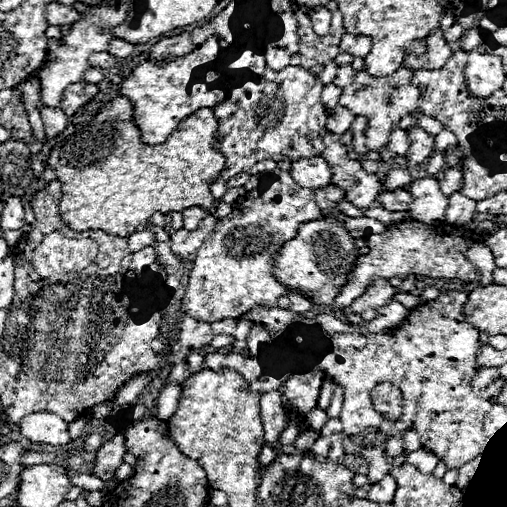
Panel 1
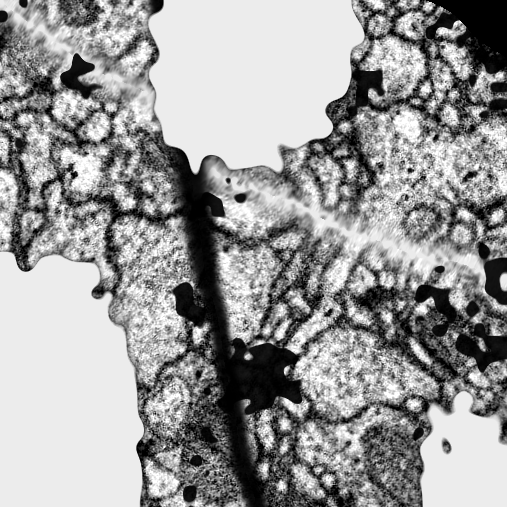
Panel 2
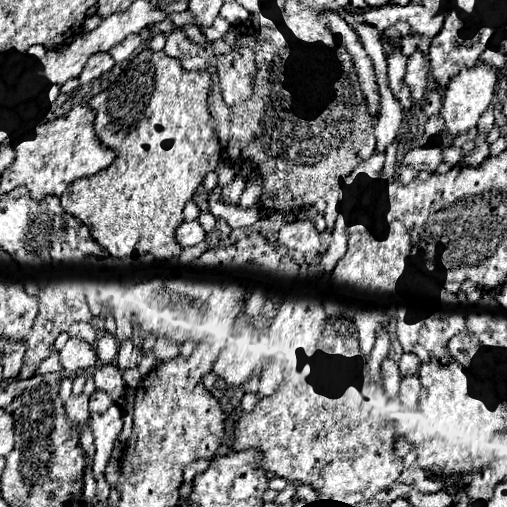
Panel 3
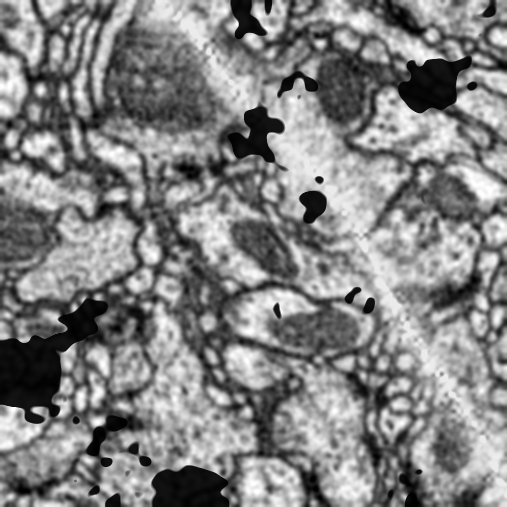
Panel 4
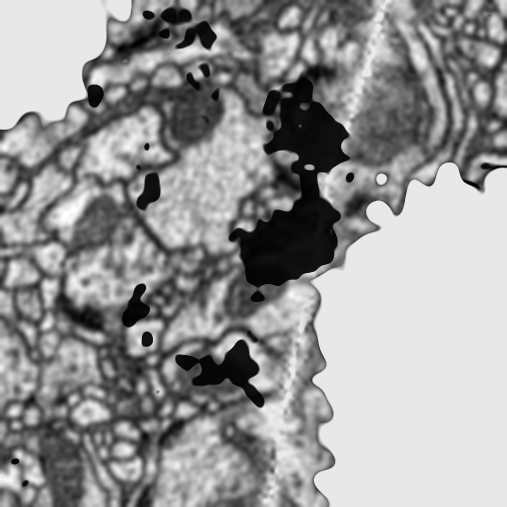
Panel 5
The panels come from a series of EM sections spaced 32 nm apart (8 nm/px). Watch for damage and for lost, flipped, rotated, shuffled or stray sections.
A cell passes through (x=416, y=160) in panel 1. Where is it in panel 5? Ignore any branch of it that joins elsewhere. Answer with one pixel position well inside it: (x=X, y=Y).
(x=92, y=412)

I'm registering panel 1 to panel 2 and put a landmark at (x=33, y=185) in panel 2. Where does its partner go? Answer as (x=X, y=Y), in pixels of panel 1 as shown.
(x=213, y=24)

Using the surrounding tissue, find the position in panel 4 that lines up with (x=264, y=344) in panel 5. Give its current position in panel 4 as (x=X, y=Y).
(x=247, y=291)

